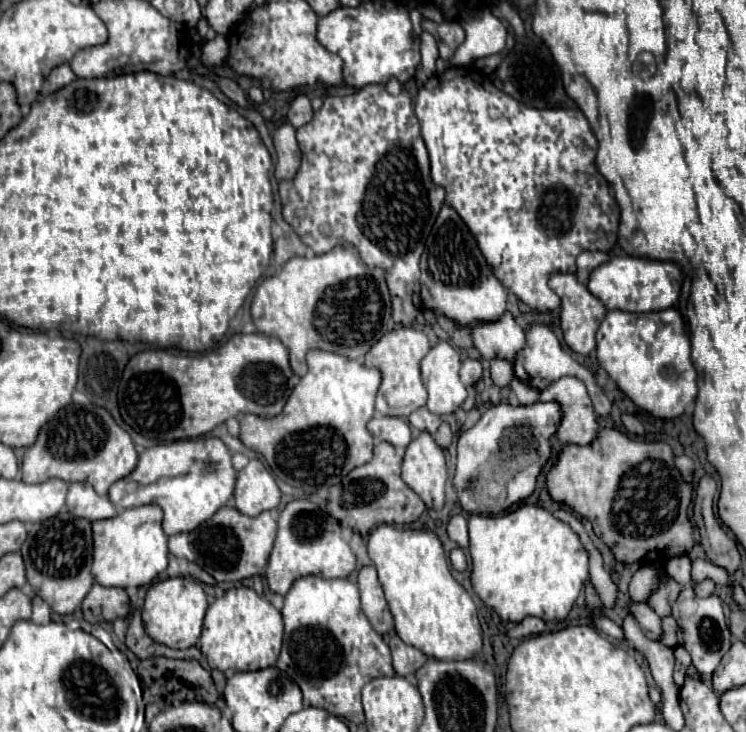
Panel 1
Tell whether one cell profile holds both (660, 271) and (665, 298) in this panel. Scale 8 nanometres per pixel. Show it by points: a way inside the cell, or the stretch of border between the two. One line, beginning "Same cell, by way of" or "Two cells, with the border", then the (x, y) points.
Same cell, by way of (668, 295)

